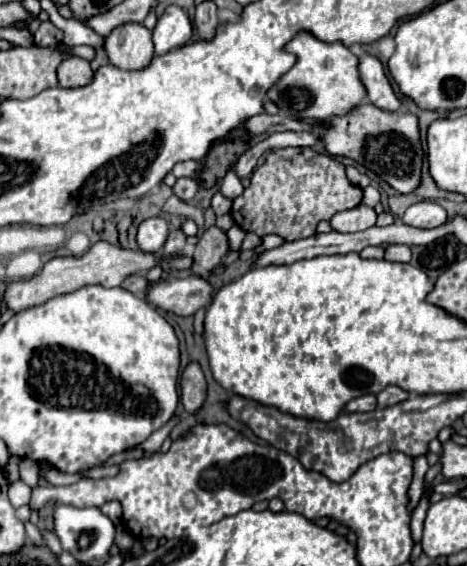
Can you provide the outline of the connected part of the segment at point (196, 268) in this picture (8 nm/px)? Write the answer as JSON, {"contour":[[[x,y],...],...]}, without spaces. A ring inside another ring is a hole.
{"contour":[[[209,227],[199,239],[193,253],[193,273],[201,277],[209,277],[211,269],[217,265],[231,265],[239,253],[231,253],[227,249],[227,237],[219,227]]]}

